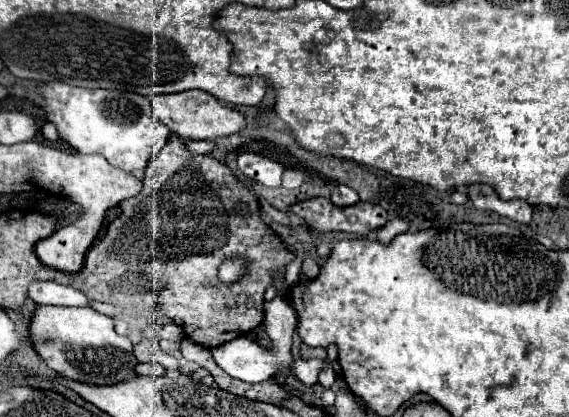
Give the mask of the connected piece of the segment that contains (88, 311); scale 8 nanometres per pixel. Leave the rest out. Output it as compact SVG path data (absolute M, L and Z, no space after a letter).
M38 306L30 322L30 338L42 360L60 376L94 386L112 386L136 376L132 344L126 336L116 334L114 320L94 308L58 308Z

